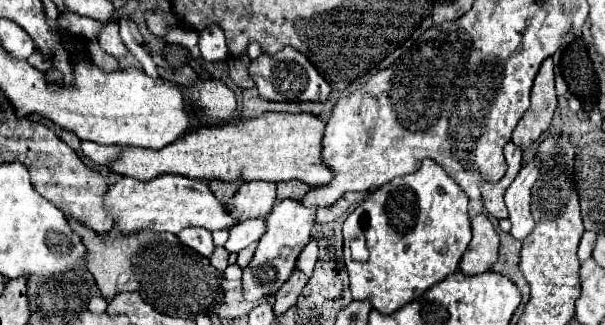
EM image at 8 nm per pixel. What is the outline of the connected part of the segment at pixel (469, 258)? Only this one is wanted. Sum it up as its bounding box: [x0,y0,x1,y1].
[460,214,498,274]

